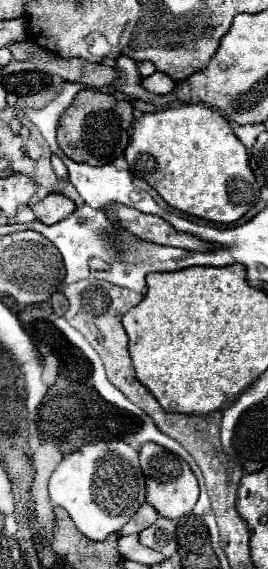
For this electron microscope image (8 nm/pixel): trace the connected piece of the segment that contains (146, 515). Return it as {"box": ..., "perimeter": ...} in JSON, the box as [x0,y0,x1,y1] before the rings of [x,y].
{"box":[120,504,158,536],"perimeter":[[[142,504],[140,510],[132,516],[132,520],[120,530],[122,536],[128,534],[140,534],[144,528],[148,528],[150,524],[154,524],[158,520],[158,512],[154,512],[154,508],[150,504]]]}

